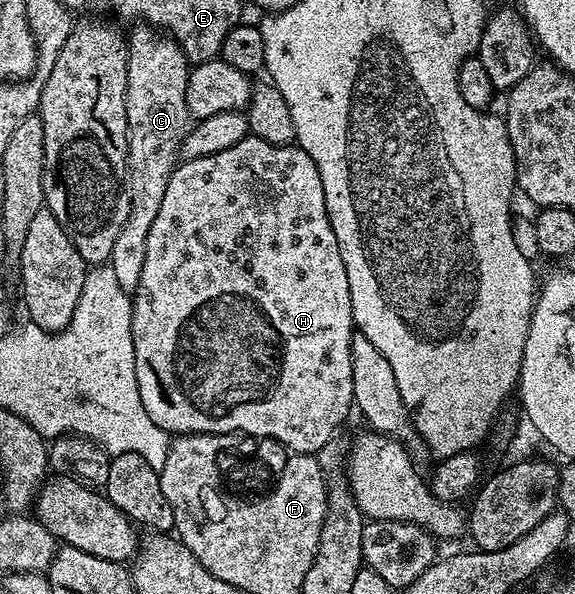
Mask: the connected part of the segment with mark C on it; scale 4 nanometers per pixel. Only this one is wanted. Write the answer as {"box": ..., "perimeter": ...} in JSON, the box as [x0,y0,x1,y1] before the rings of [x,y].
{"box":[110,23,190,294],"perimeter":[[[140,23],[131,34],[127,34],[128,66],[126,67],[126,123],[128,124],[128,198],[130,199],[130,215],[126,219],[126,227],[122,227],[118,239],[114,239],[114,251],[110,263],[114,267],[114,275],[122,291],[135,294],[138,279],[142,279],[142,263],[146,260],[146,235],[150,235],[150,227],[158,215],[158,207],[162,203],[162,195],[166,195],[166,183],[178,164],[180,144],[188,134],[190,118],[186,107],[186,83],[190,72],[190,62],[184,55],[181,42],[165,35],[161,30]]]}

